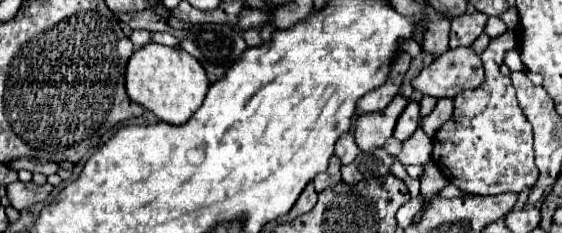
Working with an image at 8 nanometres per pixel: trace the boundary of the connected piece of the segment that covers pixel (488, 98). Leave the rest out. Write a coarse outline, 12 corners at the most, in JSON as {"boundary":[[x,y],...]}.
{"boundary":[[513,31],[481,53],[433,163],[463,191],[521,193],[539,177],[531,123],[499,71]]}

